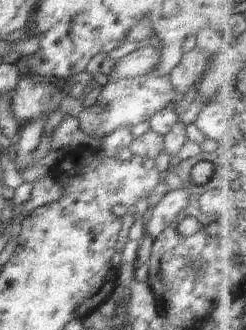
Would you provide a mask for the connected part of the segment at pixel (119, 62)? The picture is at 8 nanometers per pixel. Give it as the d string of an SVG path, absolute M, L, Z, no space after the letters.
M155 40L153 45L141 47L132 53L117 59L113 70L109 73L109 82L115 82L117 79L130 79L139 75L150 74L153 67L158 66L160 61L159 44Z

